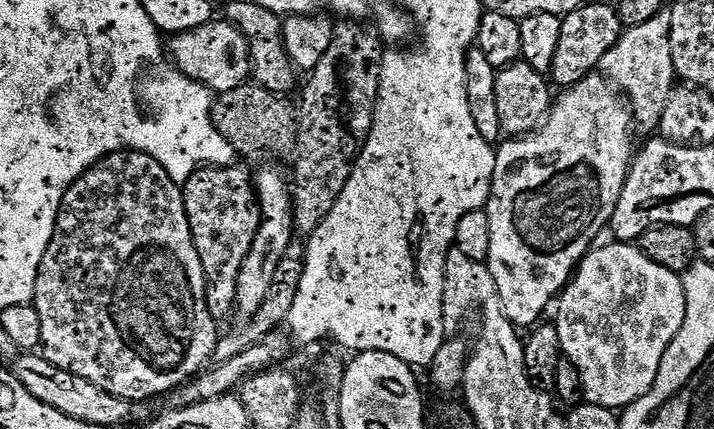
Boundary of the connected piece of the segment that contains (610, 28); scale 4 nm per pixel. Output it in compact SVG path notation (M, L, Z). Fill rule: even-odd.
M594 2L590 6L581 6L578 10L568 13L560 21L560 37L558 50L554 50L554 62L550 80L557 89L574 87L578 81L589 74L595 73L599 59L615 46L622 33L617 9L611 4ZM556 83L556 84L555 84Z

